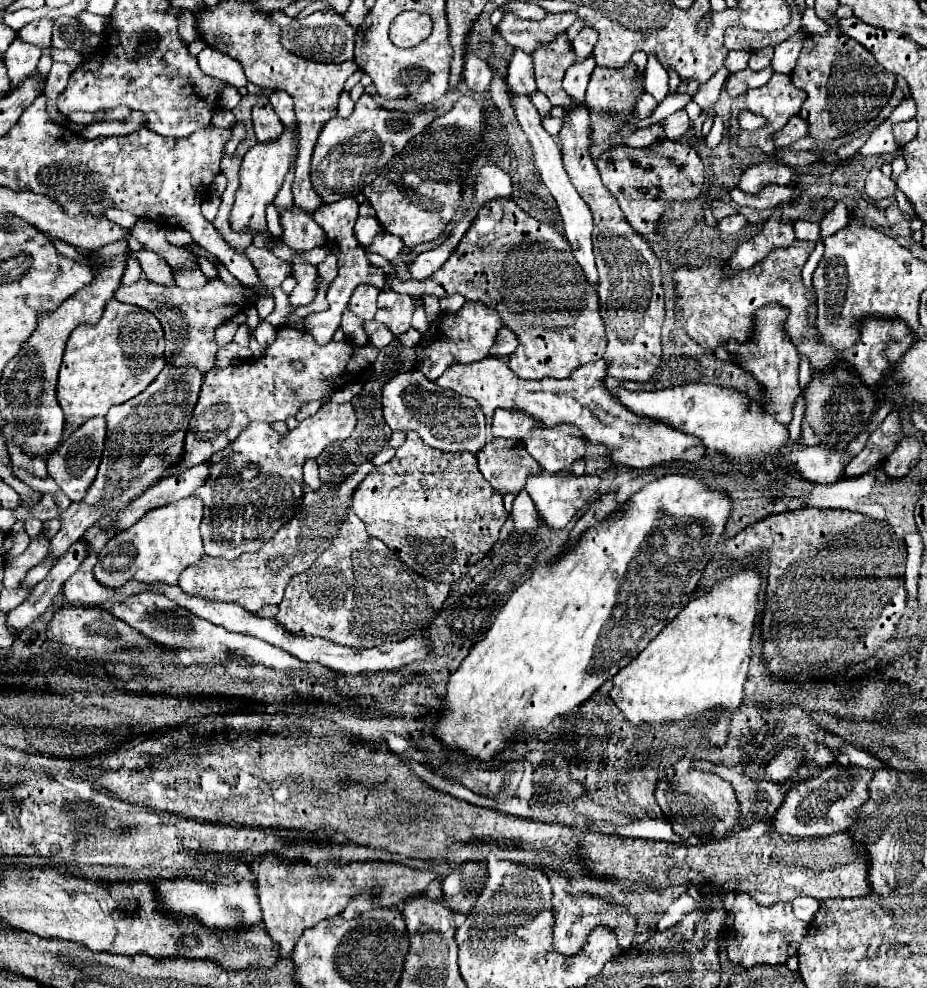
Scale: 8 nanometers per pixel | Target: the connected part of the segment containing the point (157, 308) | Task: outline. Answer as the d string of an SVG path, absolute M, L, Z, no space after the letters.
M221 279L209 281L203 289L179 289L179 287L165 287L157 285L153 281L137 281L129 287L119 287L115 291L115 299L121 303L131 303L137 307L143 307L157 315L165 329L167 339L167 363L173 365L189 365L195 363L203 373L211 371L215 363L217 343L215 343L215 327L229 321L237 313L241 313L255 295L259 295L261 289L257 287L239 287L231 289Z

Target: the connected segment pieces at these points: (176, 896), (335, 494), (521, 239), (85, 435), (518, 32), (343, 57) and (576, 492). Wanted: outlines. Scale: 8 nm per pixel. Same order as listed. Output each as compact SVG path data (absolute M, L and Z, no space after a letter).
M225 855L217 857L217 867L213 869L217 873L215 883L207 881L195 881L195 879L173 879L173 881L161 881L157 883L157 895L159 901L165 905L167 913L185 913L187 917L197 917L203 925L209 925L209 929L225 929L225 927L239 927L239 925L257 925L261 923L261 907L257 901L257 893L253 885L243 879L235 883L231 877L247 877L251 873L251 865L237 863L235 859L227 859Z
M367 461L341 485L321 485L319 491L313 491L307 485L303 485L305 495L299 513L293 517L293 521L283 525L277 531L277 535L271 541L267 541L257 553L251 555L243 553L235 561L205 555L199 565L185 569L185 573L181 573L177 585L183 589L183 593L191 597L199 595L207 601L237 603L249 613L257 613L265 605L279 605L289 579L309 569L309 565L315 563L315 559L323 553L323 549L331 545L345 517L345 509L349 507L349 501L353 497L351 493L365 479L365 475L373 471L373 467L375 465Z
M509 197L493 199L481 207L473 225L463 235L459 247L431 277L427 277L425 281L397 281L397 285L391 289L407 295L435 297L459 293L467 301L481 301L493 307L503 319L503 325L509 327L519 341L519 347L515 349L515 353L509 355L507 365L521 379L569 377L577 367L599 361L607 347L597 293L589 293L589 287L585 285L585 275L581 273L581 267L577 265L575 257L569 253L565 237L559 235L555 227L533 219Z
M95 417L95 419L89 419L85 425L81 425L81 429L71 433L65 441L61 441L61 445L59 445L57 453L53 453L53 457L47 457L49 477L61 487L61 491L71 501L85 499L85 495L97 475L97 467L99 467L101 453L103 453L103 443L105 443L105 419Z
M507 13L497 25L497 31L509 45L523 49L525 53L533 53L537 47L555 41L555 37L571 27L575 19L577 17L573 17L573 13L549 13L543 21L527 21L515 13Z
M321 9L305 19L293 19L287 27L283 27L281 41L285 49L297 53L299 57L309 57L319 63L343 63L353 59L355 29L335 9Z
M541 473L537 477L529 477L525 491L531 495L531 499L535 501L535 509L541 515L543 523L553 529L559 531L563 529L575 515L579 515L585 507L589 507L601 493L599 493L599 477L595 475L581 475L575 477L571 473Z

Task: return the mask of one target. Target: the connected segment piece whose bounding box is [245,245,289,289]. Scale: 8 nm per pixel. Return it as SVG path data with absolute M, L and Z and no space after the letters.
M251 245L245 249L245 255L261 277L261 289L275 289L285 281L285 277L289 277L289 263L283 263L267 249L257 249Z

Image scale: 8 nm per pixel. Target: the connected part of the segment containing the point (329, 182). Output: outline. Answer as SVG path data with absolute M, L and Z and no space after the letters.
M361 95L361 99L355 103L351 117L347 119L333 117L321 129L311 159L313 189L325 203L333 203L349 195L357 197L379 175L385 163L391 161L395 153L403 151L407 141L419 135L427 125L431 125L435 117L437 117L435 111L427 111L427 113L387 111L377 107L371 95Z

